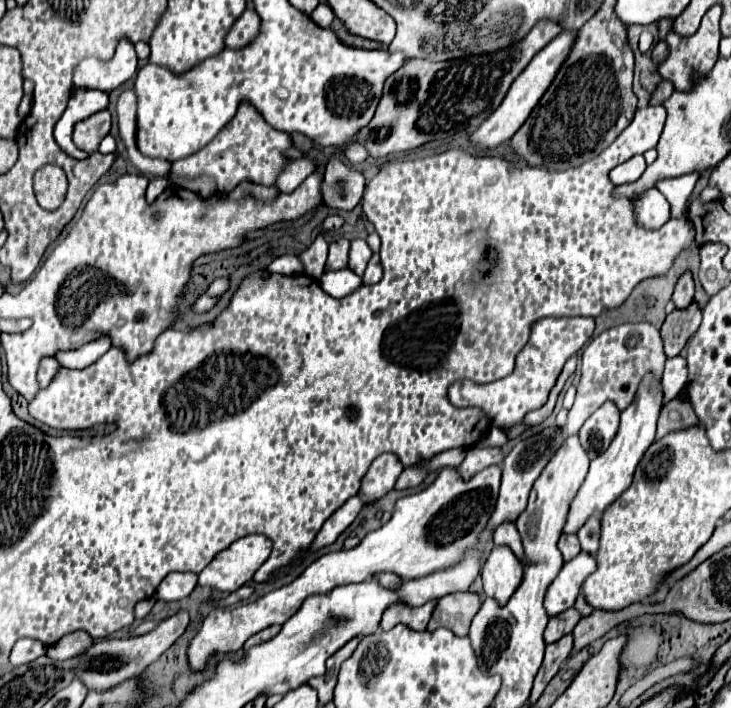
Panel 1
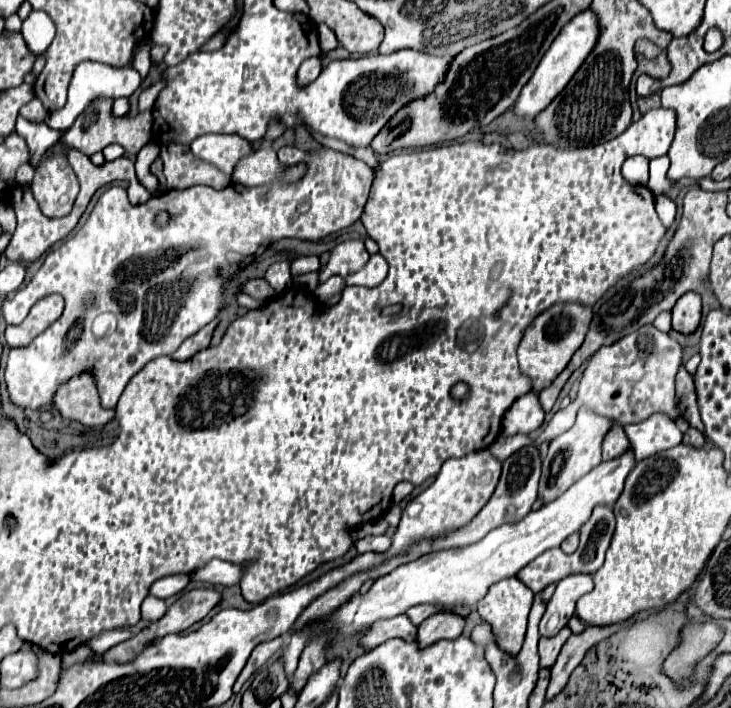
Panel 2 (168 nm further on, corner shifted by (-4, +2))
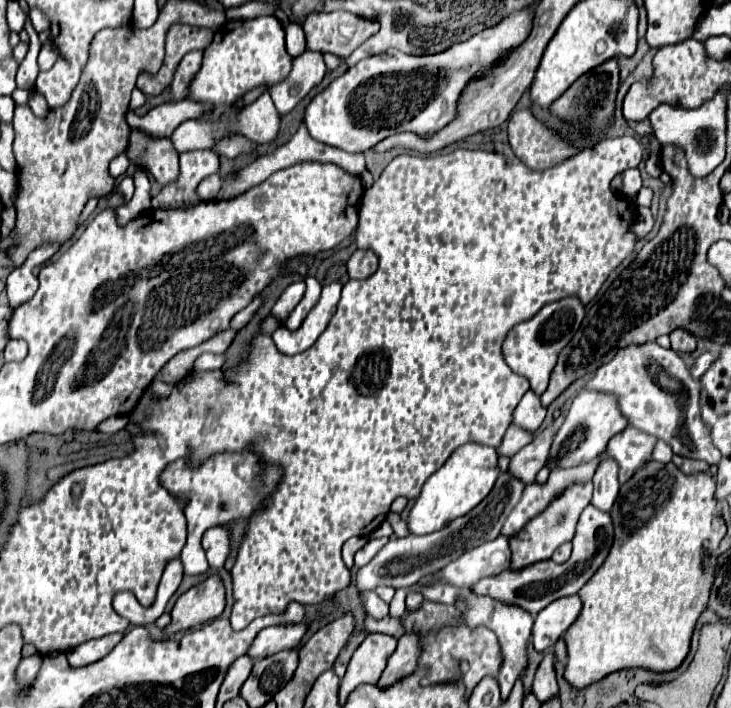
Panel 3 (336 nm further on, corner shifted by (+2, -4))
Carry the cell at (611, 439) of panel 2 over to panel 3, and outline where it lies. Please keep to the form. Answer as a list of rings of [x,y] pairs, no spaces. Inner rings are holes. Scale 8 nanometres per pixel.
[[[605,458],[599,462],[595,476],[593,476],[593,504],[603,512],[609,512],[617,494],[619,494],[619,464],[613,458]]]

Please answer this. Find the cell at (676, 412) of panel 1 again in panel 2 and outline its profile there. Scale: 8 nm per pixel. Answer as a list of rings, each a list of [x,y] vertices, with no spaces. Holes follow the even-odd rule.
[[[689,428],[687,434],[683,434],[683,444],[689,444],[693,448],[703,448],[705,446],[705,438],[703,438],[703,434],[699,430]]]

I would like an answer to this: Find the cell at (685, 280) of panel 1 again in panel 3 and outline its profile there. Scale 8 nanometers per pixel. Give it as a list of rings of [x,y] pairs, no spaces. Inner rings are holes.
[[[675,328],[675,330],[669,334],[669,338],[671,338],[671,348],[673,348],[675,352],[691,352],[691,350],[695,350],[695,346],[697,346],[695,336],[693,336],[691,332],[687,332],[685,328]]]

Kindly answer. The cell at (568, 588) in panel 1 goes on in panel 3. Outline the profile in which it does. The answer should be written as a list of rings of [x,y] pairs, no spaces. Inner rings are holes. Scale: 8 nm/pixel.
[[[577,594],[565,596],[561,600],[553,600],[547,608],[543,608],[533,624],[533,646],[535,650],[543,652],[543,646],[553,646],[565,630],[573,624],[581,610],[581,598]]]

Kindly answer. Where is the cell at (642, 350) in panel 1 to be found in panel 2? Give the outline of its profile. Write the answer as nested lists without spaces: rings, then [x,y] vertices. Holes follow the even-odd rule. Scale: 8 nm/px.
[[[643,326],[635,330],[635,334],[621,338],[613,346],[603,346],[589,358],[577,398],[565,410],[559,410],[551,418],[547,428],[539,434],[539,438],[533,444],[539,446],[543,442],[553,442],[559,434],[567,432],[575,424],[575,414],[579,406],[587,406],[597,414],[617,420],[619,424],[639,424],[655,412],[671,414],[671,418],[675,420],[681,418],[675,396],[675,376],[681,364],[681,344],[675,342],[669,334],[659,332],[655,326]]]

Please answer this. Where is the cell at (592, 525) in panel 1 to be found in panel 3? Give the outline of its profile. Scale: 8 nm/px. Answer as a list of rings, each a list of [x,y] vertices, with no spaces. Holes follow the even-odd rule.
[[[589,504],[581,512],[577,532],[573,538],[573,554],[567,562],[555,564],[553,560],[543,560],[543,562],[529,564],[521,570],[511,568],[511,570],[501,572],[501,576],[491,576],[489,580],[481,580],[481,584],[477,584],[477,588],[473,588],[473,590],[481,592],[481,594],[489,594],[495,600],[505,600],[507,604],[517,604],[517,606],[525,608],[527,612],[531,612],[533,616],[537,616],[537,612],[541,612],[553,600],[557,600],[561,596],[577,594],[583,588],[583,584],[595,574],[595,570],[603,564],[605,556],[609,554],[611,544],[613,544],[611,516],[607,512],[601,512],[593,504]]]

